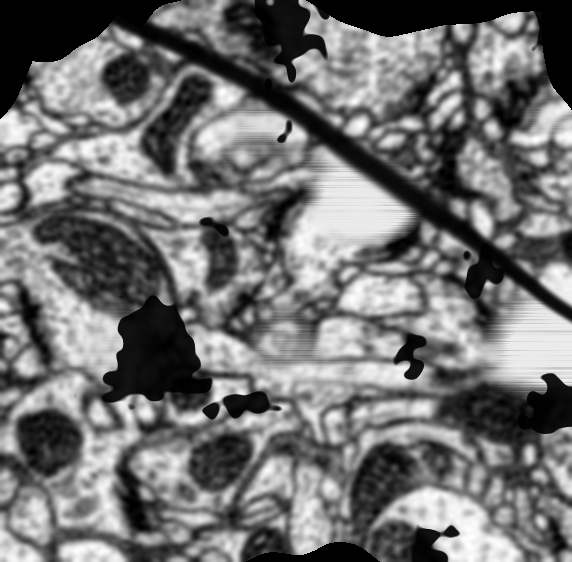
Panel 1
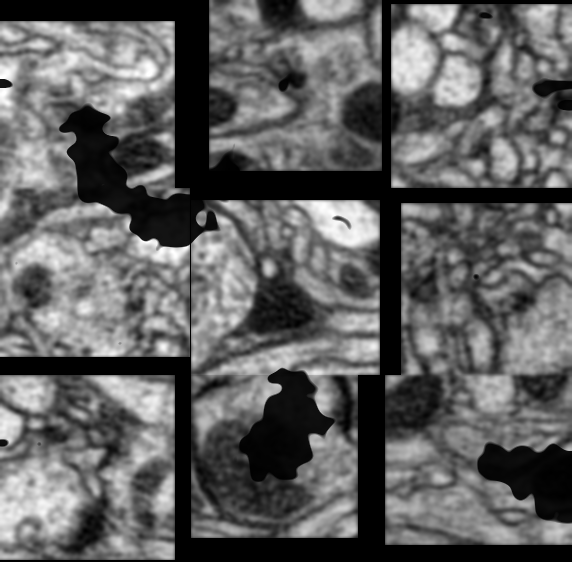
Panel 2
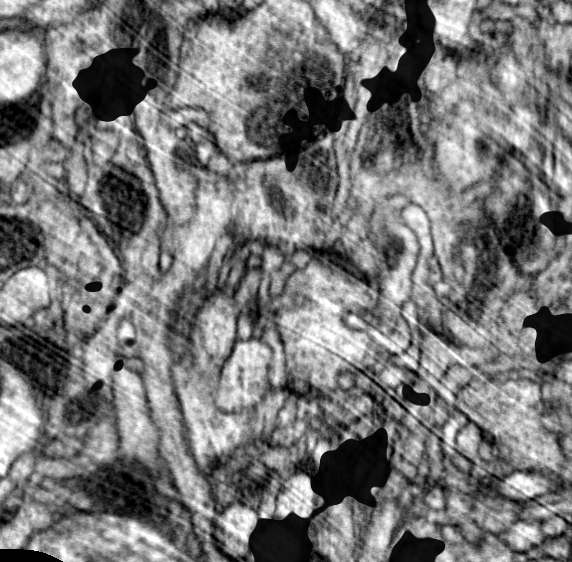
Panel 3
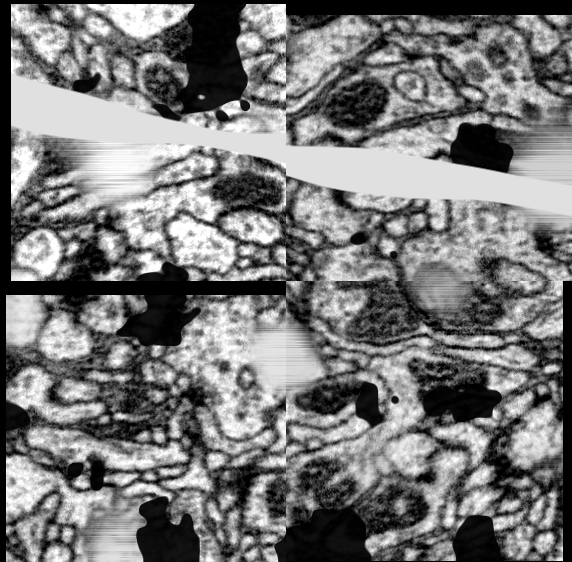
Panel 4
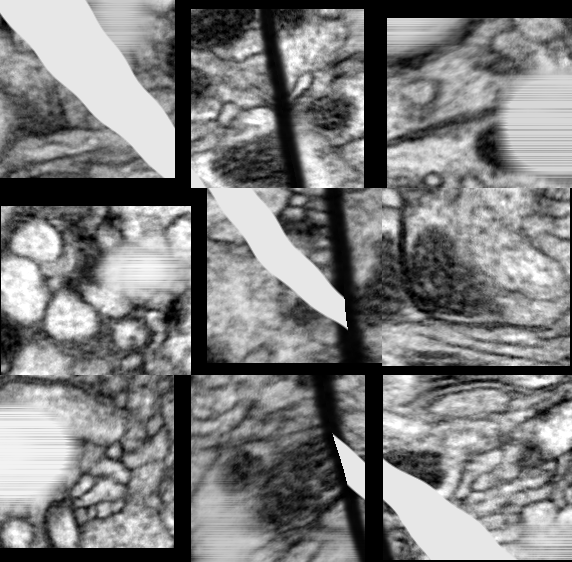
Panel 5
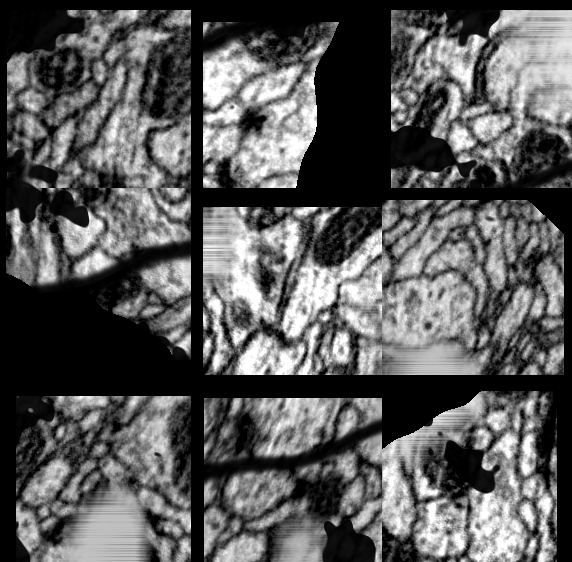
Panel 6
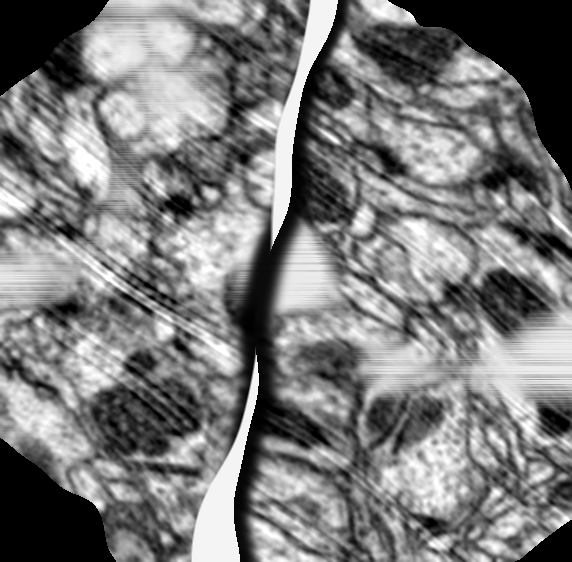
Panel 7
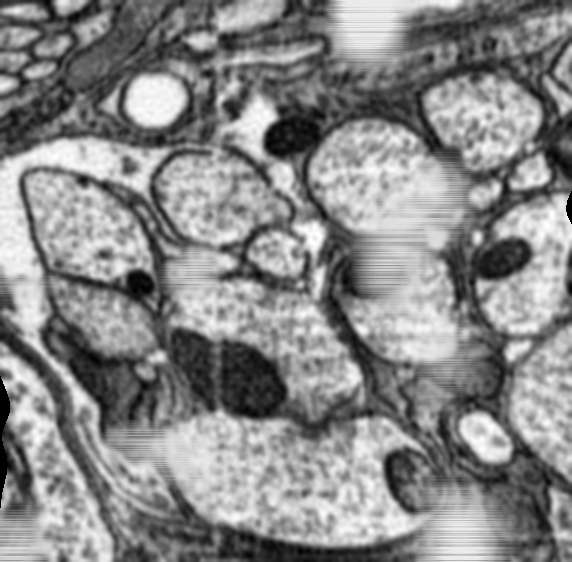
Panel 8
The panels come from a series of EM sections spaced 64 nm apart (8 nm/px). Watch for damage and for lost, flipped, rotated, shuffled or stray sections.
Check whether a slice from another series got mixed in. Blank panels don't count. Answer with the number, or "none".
8

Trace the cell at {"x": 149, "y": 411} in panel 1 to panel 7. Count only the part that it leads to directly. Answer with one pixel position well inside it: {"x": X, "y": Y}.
{"x": 426, "y": 451}

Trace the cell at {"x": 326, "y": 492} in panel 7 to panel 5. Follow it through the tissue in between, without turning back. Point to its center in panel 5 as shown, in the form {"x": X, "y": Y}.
{"x": 474, "y": 402}

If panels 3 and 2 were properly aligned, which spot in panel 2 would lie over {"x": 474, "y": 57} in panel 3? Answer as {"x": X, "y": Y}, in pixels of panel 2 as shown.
{"x": 110, "y": 269}

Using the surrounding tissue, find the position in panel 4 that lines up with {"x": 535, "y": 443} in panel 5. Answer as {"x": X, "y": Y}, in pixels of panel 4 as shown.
{"x": 509, "y": 458}

